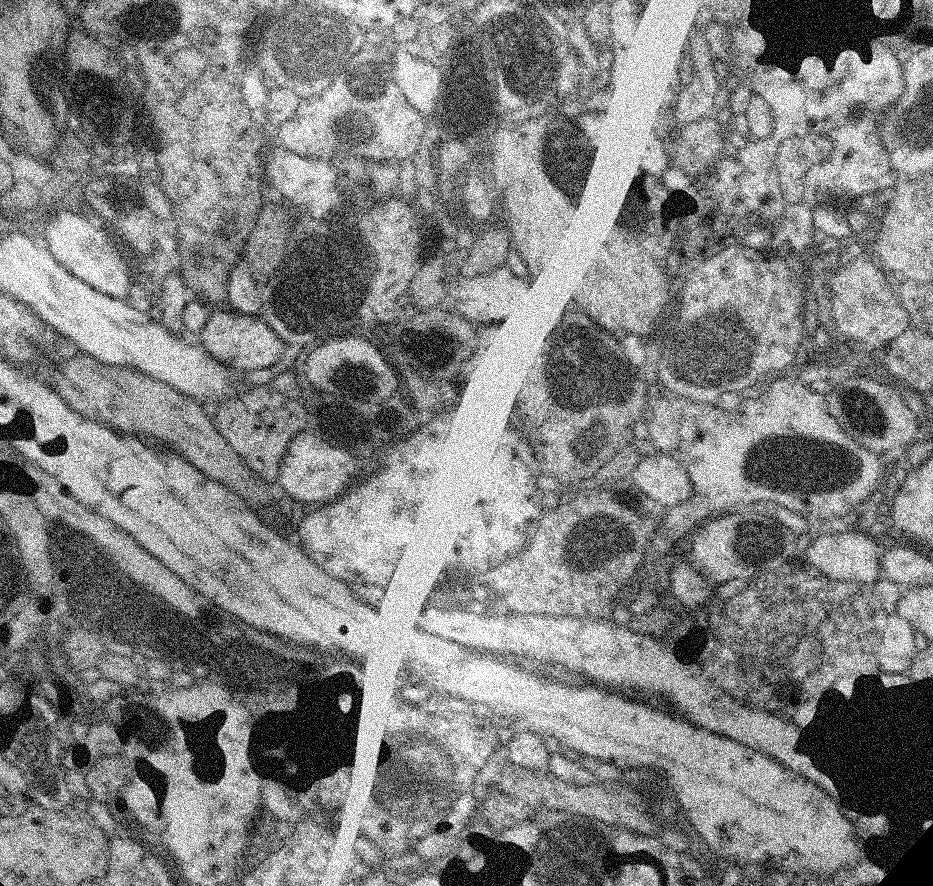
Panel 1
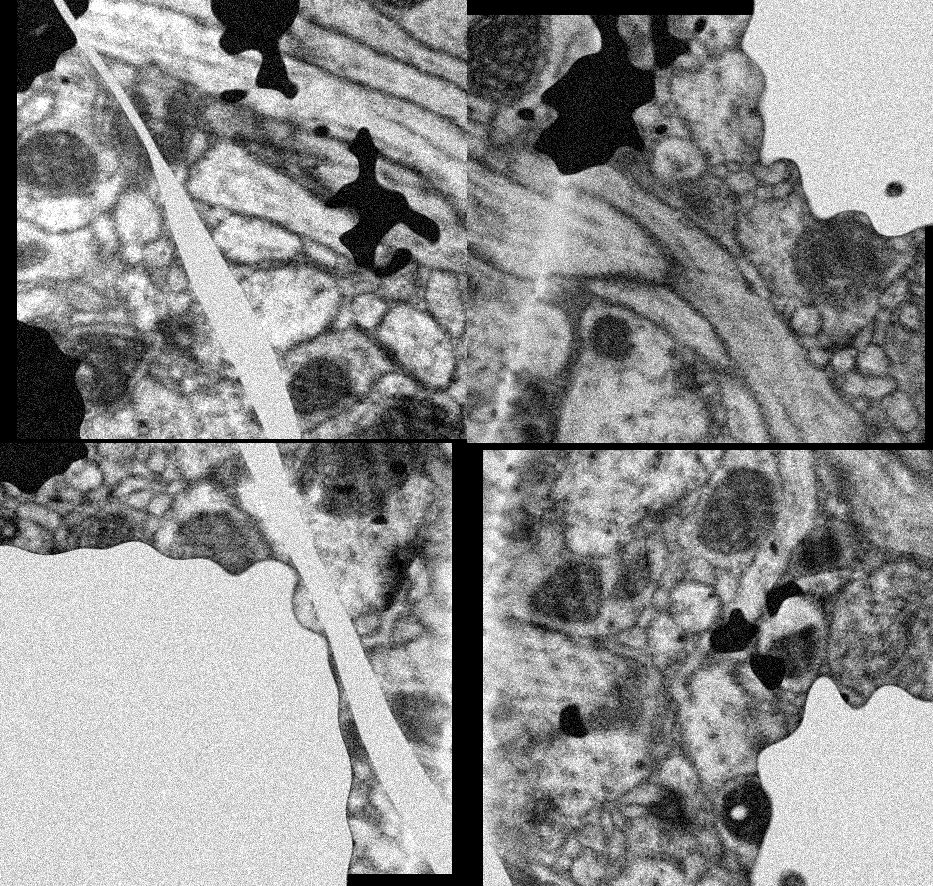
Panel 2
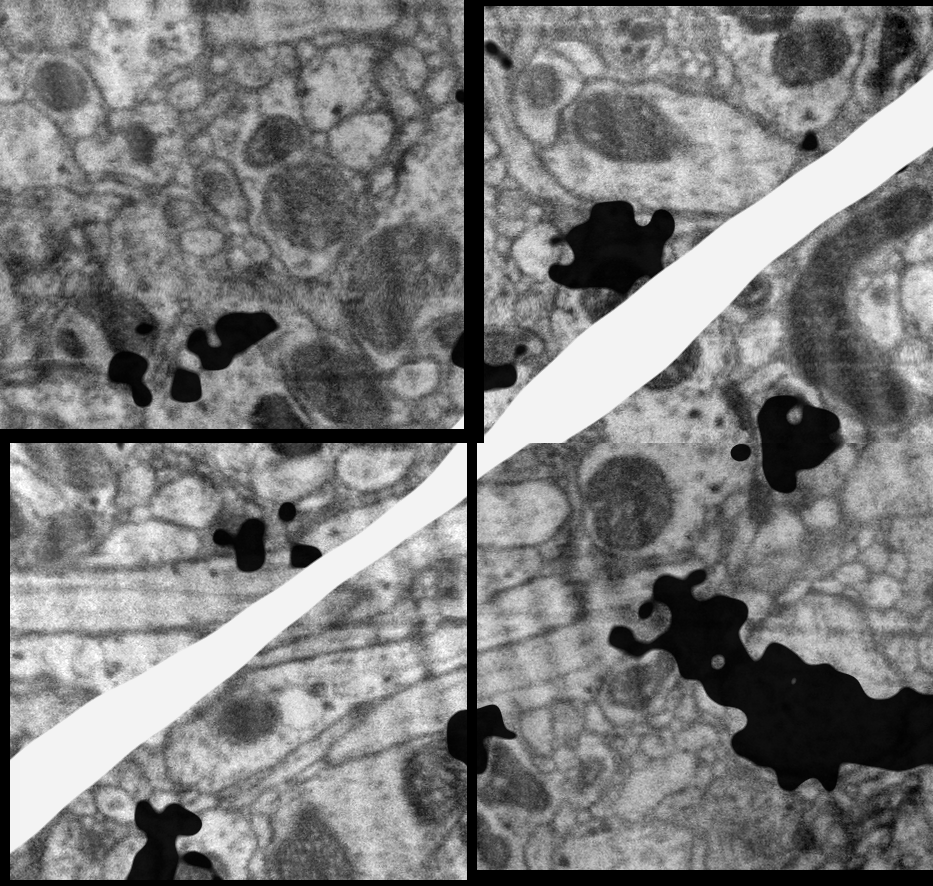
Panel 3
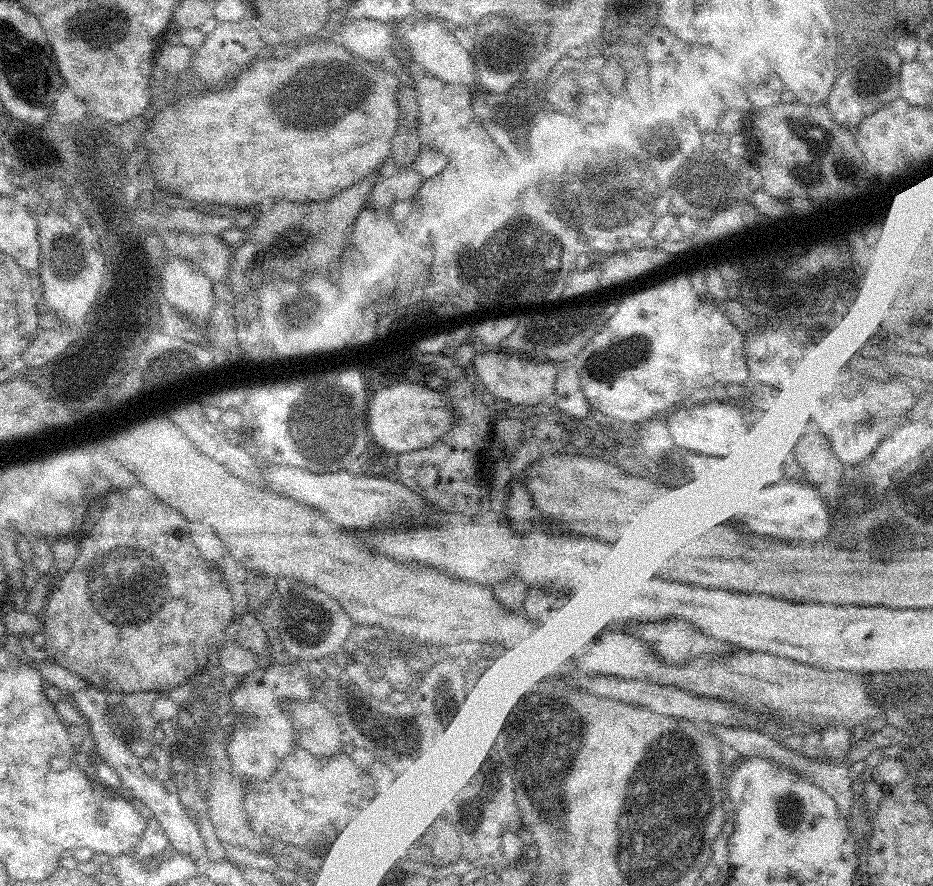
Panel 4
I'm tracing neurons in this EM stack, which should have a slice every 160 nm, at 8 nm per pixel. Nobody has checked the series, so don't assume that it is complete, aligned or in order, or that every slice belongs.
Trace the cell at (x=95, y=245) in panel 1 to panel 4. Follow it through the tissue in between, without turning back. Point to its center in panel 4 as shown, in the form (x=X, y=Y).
(x=718, y=431)

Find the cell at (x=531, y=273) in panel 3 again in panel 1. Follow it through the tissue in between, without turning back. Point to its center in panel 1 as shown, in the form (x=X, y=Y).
(x=499, y=295)

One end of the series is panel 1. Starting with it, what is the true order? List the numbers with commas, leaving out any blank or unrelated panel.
1, 2, 4, 3

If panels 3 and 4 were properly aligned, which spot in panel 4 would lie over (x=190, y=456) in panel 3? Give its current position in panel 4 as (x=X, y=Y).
(x=723, y=385)

